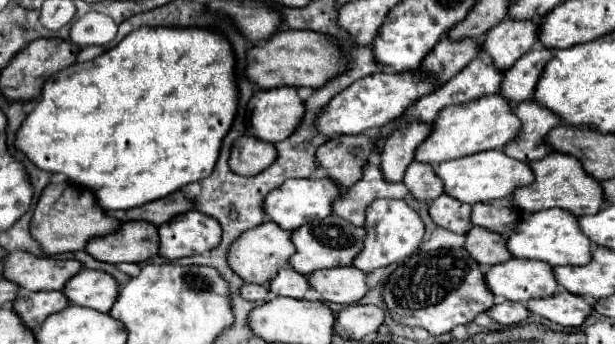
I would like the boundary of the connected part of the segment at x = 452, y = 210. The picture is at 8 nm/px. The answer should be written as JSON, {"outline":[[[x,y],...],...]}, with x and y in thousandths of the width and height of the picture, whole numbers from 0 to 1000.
{"outline":[[[715,567],[712,578],[699,590],[696,619],[712,660],[754,683],[758,666],[764,660],[764,608],[767,608],[764,596],[751,596],[748,584],[738,584],[735,573]]]}

